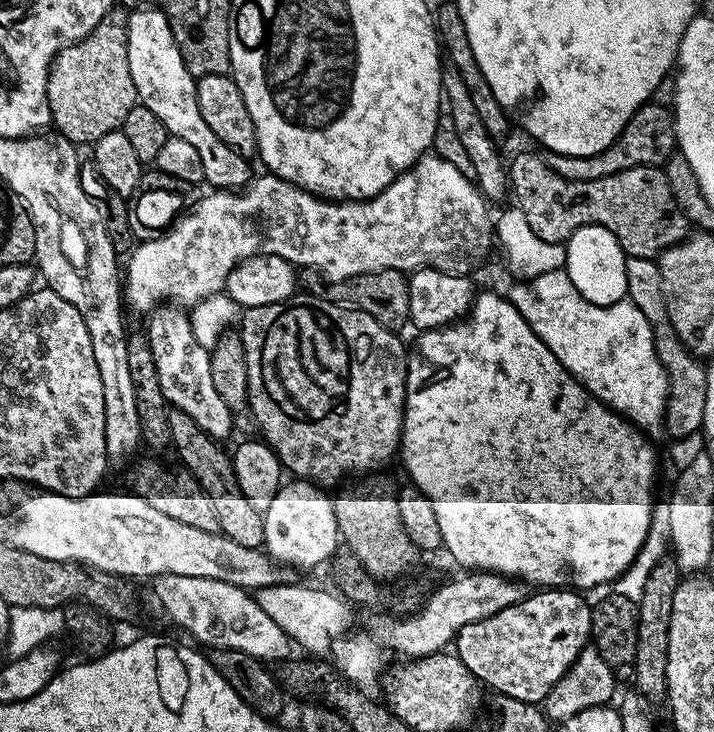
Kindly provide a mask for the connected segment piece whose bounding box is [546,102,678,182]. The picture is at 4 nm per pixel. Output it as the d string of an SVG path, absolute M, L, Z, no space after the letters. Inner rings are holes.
M649 102L643 104L626 122L620 136L606 150L589 156L571 156L548 152L546 159L554 174L562 174L562 178L570 178L574 182L594 182L594 178L606 178L606 174L618 174L622 170L636 168L639 164L660 166L677 151L676 121L667 107Z

